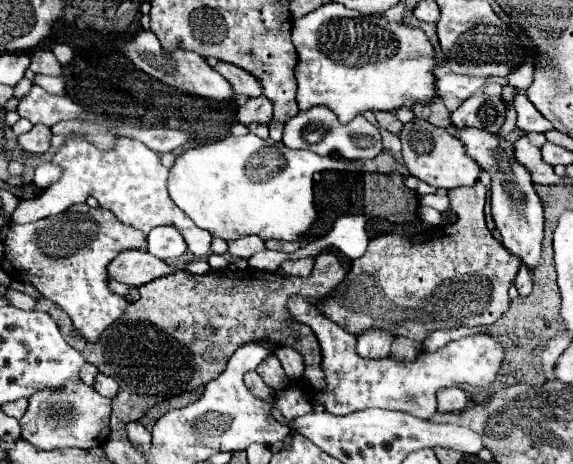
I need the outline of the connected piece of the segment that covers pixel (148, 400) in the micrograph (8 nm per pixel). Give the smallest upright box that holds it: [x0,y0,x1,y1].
[48,252,346,430]

